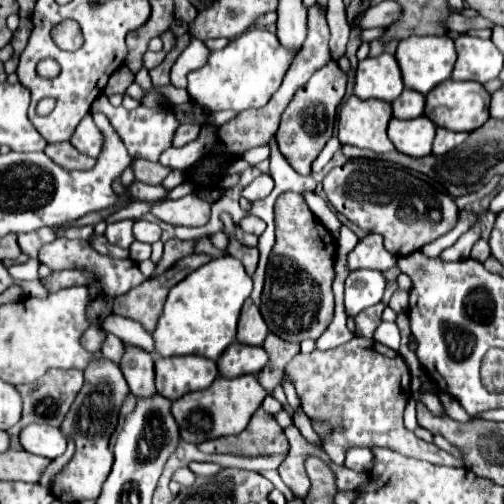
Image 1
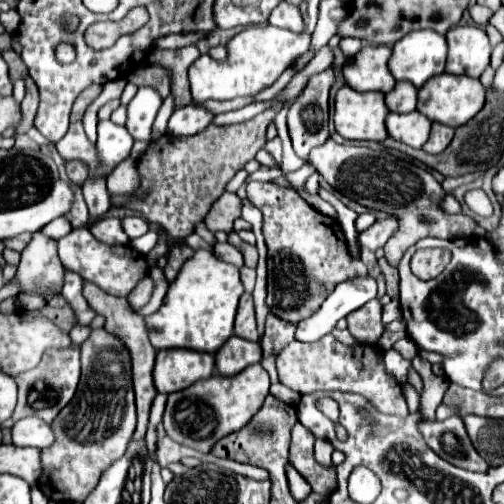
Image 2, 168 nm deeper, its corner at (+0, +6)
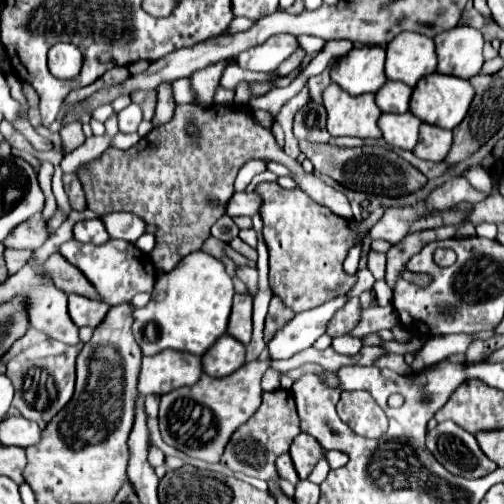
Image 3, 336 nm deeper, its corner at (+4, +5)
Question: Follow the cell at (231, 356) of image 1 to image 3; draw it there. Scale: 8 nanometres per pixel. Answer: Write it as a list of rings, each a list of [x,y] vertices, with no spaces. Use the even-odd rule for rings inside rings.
[[[228,333],[222,335],[204,355],[202,355],[202,367],[204,373],[212,377],[226,377],[240,369],[246,361],[246,347],[230,337]]]

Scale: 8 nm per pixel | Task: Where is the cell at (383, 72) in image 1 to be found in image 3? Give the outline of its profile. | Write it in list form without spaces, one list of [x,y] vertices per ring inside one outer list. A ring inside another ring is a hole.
[[[354,47],[332,65],[330,77],[350,95],[376,93],[386,83],[384,55],[382,47]]]

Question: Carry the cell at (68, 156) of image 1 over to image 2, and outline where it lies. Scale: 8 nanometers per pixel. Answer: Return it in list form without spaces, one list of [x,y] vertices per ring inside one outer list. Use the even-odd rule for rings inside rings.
[[[68,160],[66,162],[66,172],[68,172],[68,178],[76,184],[80,184],[88,178],[88,166],[82,160]]]

